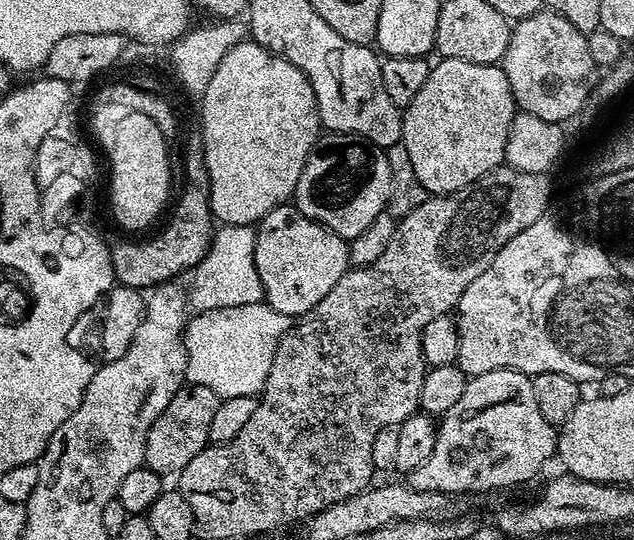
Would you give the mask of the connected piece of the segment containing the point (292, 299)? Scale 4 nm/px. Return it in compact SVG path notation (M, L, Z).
M280 206L255 228L255 265L265 303L292 318L304 316L349 271L349 244L323 224L305 218L294 206Z

